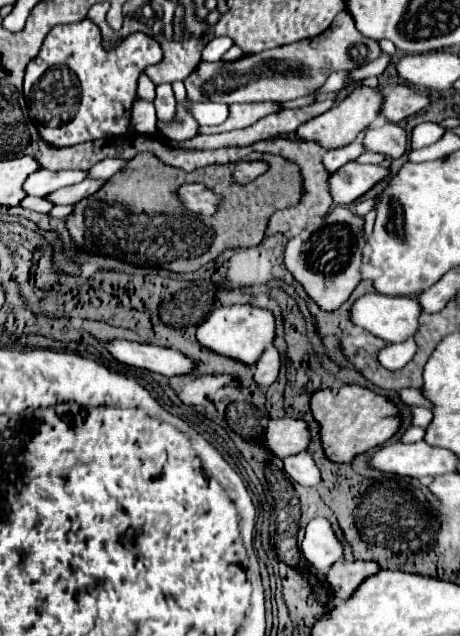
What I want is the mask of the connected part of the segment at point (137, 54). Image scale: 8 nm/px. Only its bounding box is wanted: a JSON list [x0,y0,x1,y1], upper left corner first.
[25,17,163,147]

